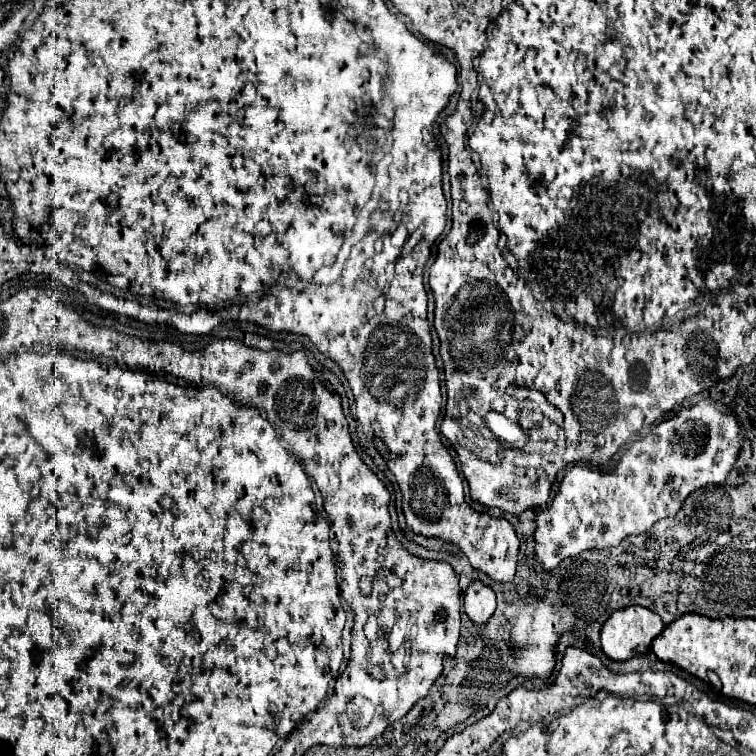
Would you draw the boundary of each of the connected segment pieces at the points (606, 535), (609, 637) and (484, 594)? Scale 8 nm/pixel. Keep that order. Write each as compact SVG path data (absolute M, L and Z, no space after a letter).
M701 399L693 407L681 409L677 417L659 423L649 435L629 441L611 471L603 473L585 465L567 469L553 503L547 511L537 515L537 529L533 533L537 561L545 567L545 571L551 571L567 557L575 557L589 549L617 547L625 537L649 531L657 521L673 517L681 509L687 495L695 489L709 483L723 483L741 453L743 441L745 433L741 431L735 409L727 403Z
M625 607L615 611L601 629L601 647L613 661L635 657L637 647L649 647L663 631L661 617L645 607Z
M473 581L471 587L465 591L465 613L467 617L483 625L495 611L495 593L491 587L483 585L481 581Z

